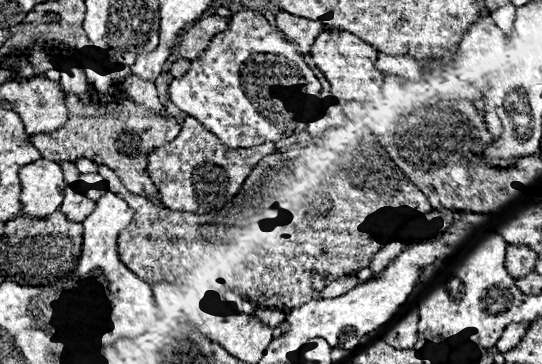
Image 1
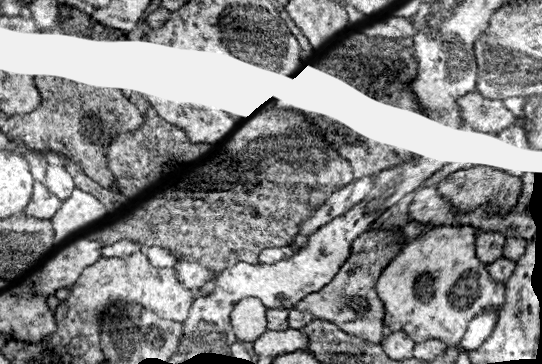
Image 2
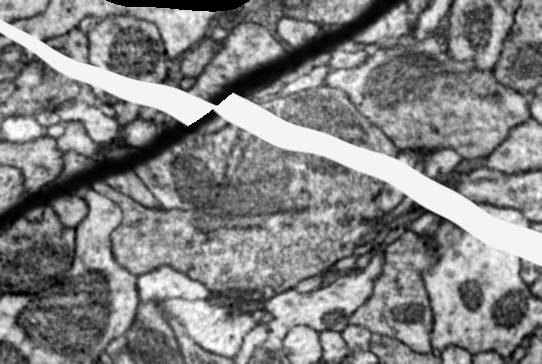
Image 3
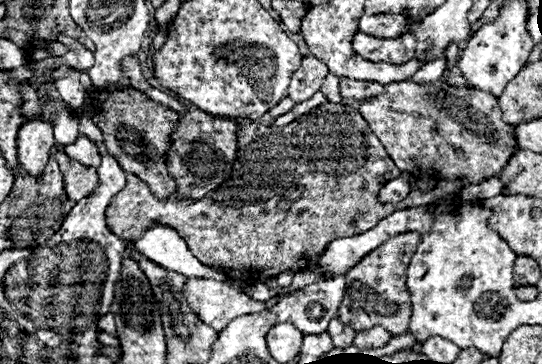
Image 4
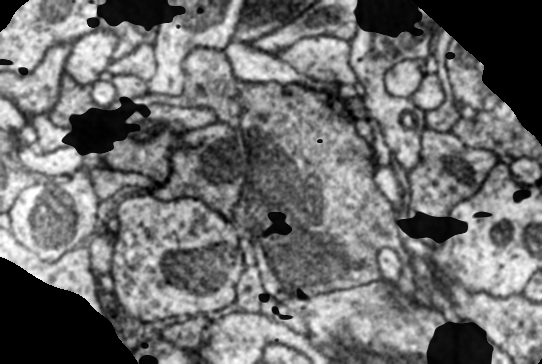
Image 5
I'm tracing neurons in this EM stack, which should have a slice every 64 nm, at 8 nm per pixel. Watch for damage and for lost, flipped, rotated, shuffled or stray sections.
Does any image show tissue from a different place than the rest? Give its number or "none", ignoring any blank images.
none

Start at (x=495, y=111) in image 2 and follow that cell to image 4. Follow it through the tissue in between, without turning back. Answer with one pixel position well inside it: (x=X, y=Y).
(x=432, y=130)

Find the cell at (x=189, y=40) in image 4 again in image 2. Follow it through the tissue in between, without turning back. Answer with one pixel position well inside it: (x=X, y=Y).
(x=232, y=40)

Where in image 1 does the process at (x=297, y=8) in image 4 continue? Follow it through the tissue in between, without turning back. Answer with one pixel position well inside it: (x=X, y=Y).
(x=303, y=31)

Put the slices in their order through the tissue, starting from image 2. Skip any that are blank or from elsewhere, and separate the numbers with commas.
2, 1, 3, 5, 4

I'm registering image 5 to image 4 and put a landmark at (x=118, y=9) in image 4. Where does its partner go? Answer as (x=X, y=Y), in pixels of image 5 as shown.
(x=60, y=221)

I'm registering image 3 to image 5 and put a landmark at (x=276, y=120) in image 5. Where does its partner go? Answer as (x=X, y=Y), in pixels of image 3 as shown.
(x=219, y=246)

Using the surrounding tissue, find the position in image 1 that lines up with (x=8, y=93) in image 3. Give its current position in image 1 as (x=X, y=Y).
(x=7, y=36)

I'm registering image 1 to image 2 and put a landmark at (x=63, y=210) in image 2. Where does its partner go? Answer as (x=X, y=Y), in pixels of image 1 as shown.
(x=92, y=213)

